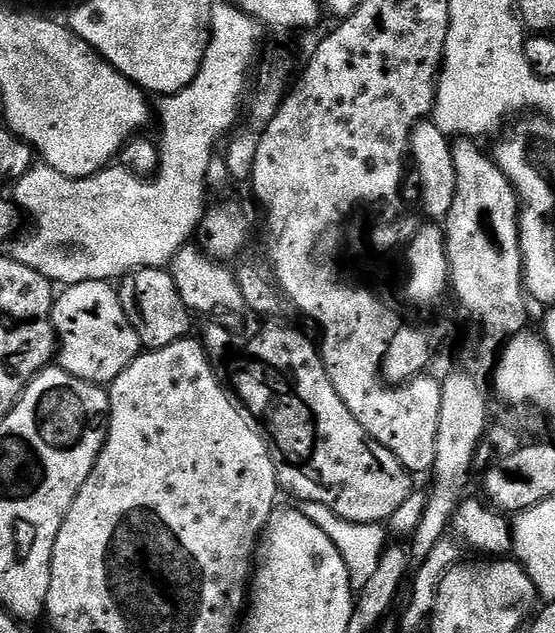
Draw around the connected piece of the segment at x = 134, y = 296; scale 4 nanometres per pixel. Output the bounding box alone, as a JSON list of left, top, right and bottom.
[119,267,191,351]

